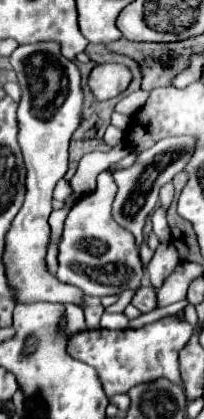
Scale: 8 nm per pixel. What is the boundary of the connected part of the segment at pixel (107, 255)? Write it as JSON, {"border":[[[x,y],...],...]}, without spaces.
{"border":[[[103,171],[97,177],[97,189],[79,199],[69,211],[59,243],[59,281],[71,283],[93,297],[119,295],[123,289],[137,289],[145,277],[135,239],[111,217],[115,191],[117,185],[111,177],[111,171]]]}

